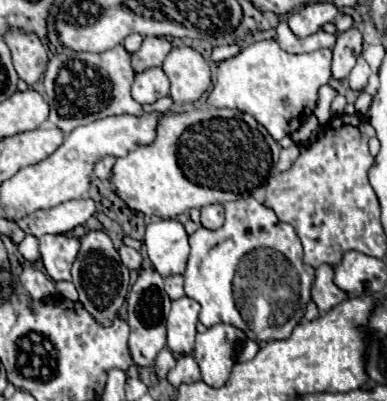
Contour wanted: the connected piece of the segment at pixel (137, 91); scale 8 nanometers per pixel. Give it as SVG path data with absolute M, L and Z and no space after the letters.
M148 69L144 73L138 73L132 85L132 97L142 103L142 105L150 105L156 103L158 99L168 95L168 77L164 75L162 69Z

